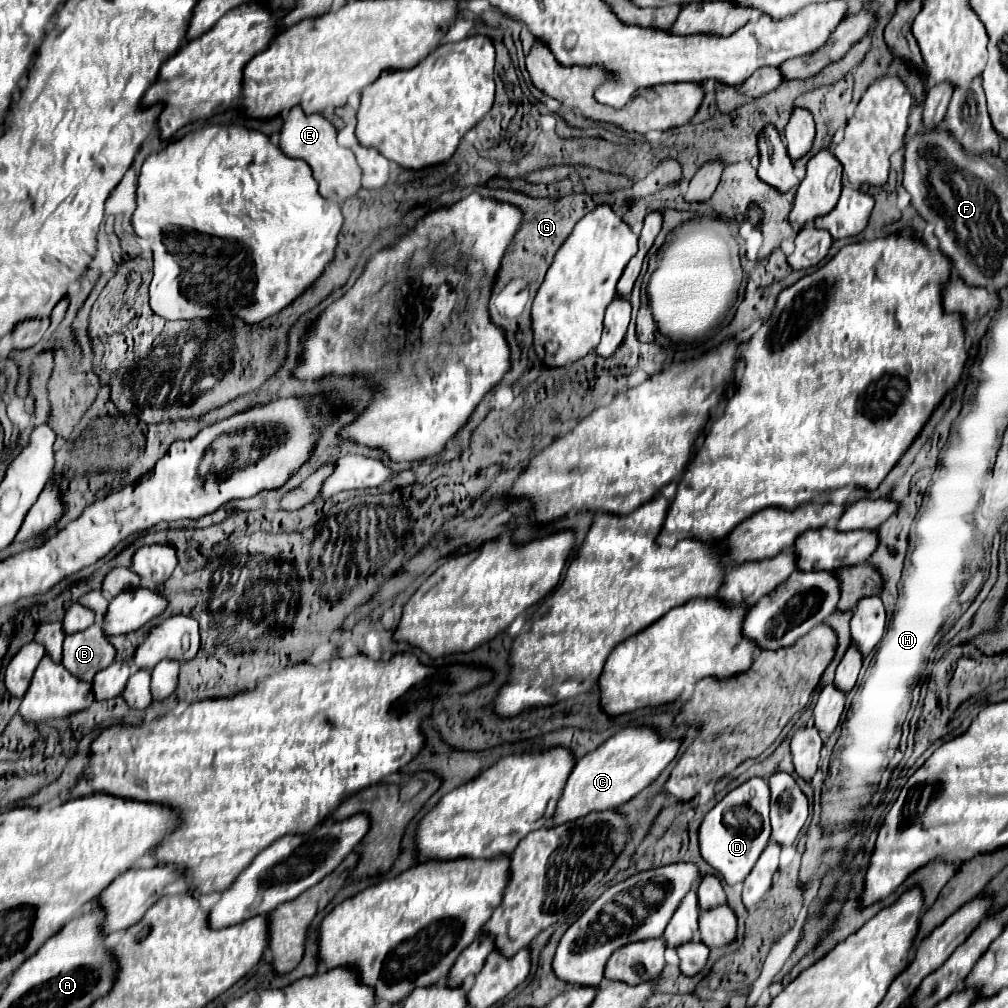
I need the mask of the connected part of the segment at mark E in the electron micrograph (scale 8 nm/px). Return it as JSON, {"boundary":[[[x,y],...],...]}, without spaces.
{"boundary":[[[294,107],[284,121],[284,127],[280,133],[280,149],[284,151],[284,155],[294,157],[294,159],[304,159],[310,165],[312,175],[320,185],[320,195],[324,199],[342,203],[348,197],[356,195],[362,187],[360,185],[362,169],[358,167],[354,153],[338,145],[336,129],[322,115],[304,115],[298,107]]]}

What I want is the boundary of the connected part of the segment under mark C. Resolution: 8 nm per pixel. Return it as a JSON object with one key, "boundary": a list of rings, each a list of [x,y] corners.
{"boundary":[[[626,727],[618,731],[596,751],[590,751],[576,761],[574,771],[570,773],[570,779],[562,791],[562,799],[558,801],[552,827],[580,819],[580,815],[588,815],[590,811],[618,809],[660,775],[660,771],[676,757],[678,747],[680,741],[664,741],[650,727]]]}

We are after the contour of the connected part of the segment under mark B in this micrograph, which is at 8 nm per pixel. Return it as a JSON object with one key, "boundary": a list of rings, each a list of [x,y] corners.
{"boundary":[[[98,625],[78,631],[64,639],[62,665],[78,679],[92,681],[98,671],[114,661],[114,647],[104,637]]]}

